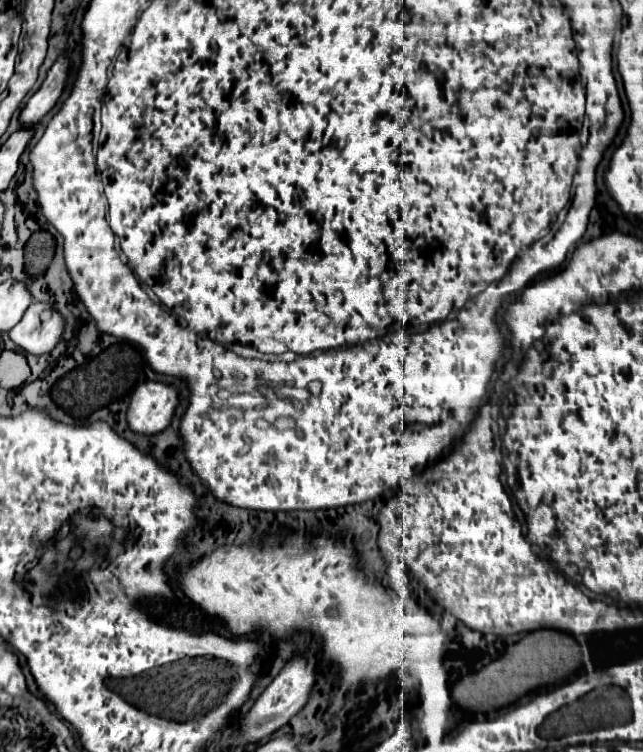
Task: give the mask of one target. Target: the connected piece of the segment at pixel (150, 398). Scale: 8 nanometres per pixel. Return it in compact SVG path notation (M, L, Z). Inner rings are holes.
M143 383L133 391L127 407L127 425L133 433L155 435L163 431L177 407L177 391L163 383Z

